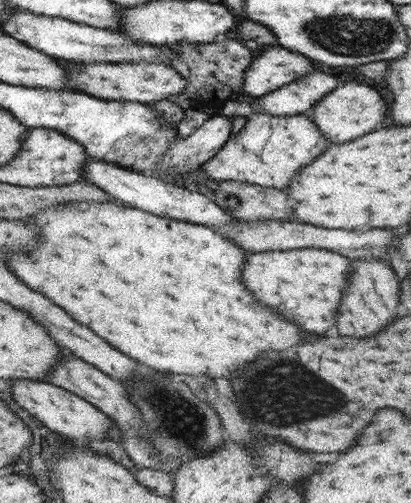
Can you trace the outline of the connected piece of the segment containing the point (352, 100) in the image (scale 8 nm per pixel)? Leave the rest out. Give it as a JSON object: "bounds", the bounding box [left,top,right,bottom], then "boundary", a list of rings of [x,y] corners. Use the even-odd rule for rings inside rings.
{"bounds":[308,80,385,143],"boundary":[[[349,80],[342,81],[337,89],[321,98],[308,116],[313,123],[317,123],[317,127],[330,143],[347,143],[383,125],[385,111],[385,101],[377,91],[363,85],[363,81]]]}

